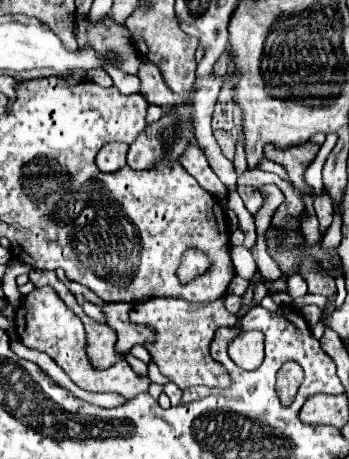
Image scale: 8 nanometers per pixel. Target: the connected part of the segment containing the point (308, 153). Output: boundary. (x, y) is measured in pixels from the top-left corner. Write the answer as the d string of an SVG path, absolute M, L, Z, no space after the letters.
M310 142L295 146L295 148L287 148L287 150L277 150L271 144L267 144L265 146L265 156L287 168L287 174L289 174L291 182L295 184L295 188L299 188L301 192L311 192L311 188L303 182L303 170L315 158L317 150L319 150L319 146Z

